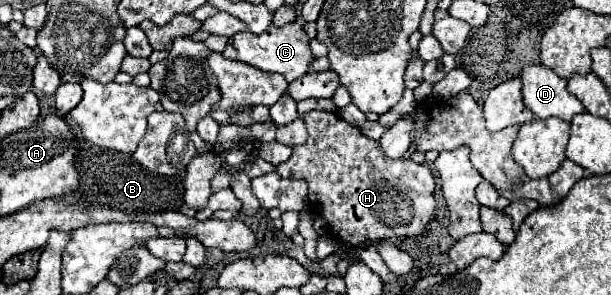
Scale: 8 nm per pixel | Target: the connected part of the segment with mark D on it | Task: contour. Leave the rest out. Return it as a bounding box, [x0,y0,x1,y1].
[522,65,584,121]

